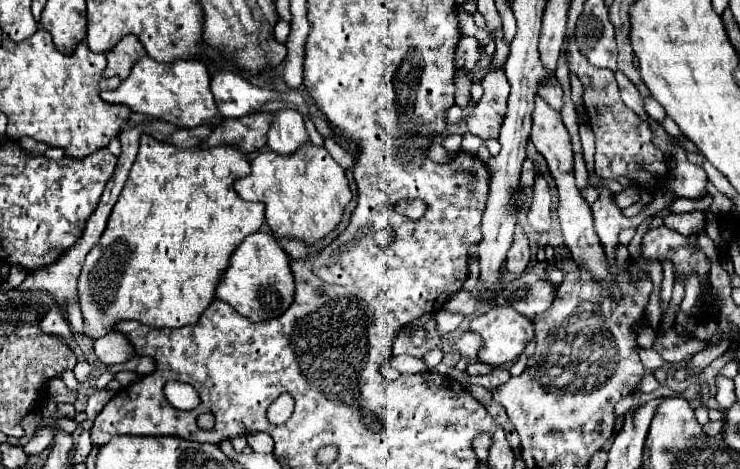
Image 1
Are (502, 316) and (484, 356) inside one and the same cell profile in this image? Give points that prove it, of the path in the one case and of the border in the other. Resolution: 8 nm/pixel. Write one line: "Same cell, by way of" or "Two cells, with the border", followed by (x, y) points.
Same cell, by way of (485, 356)

